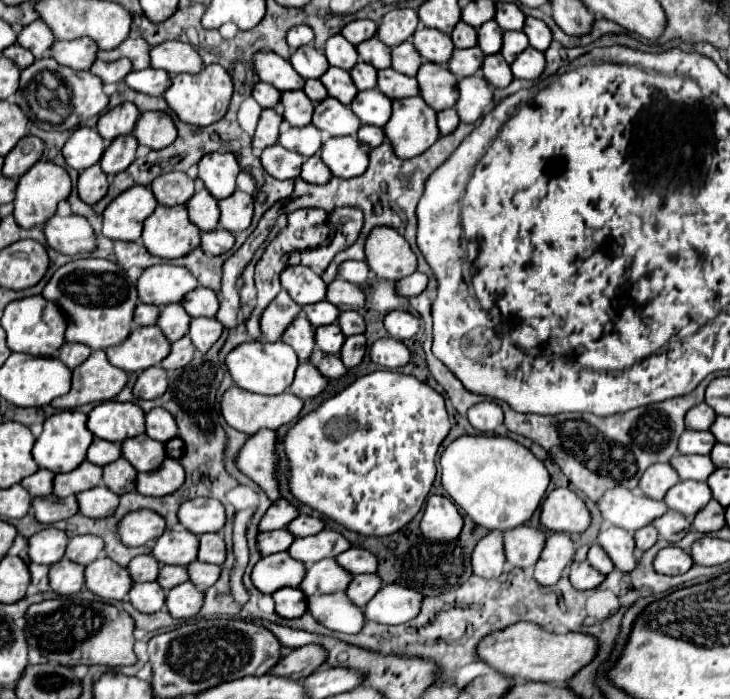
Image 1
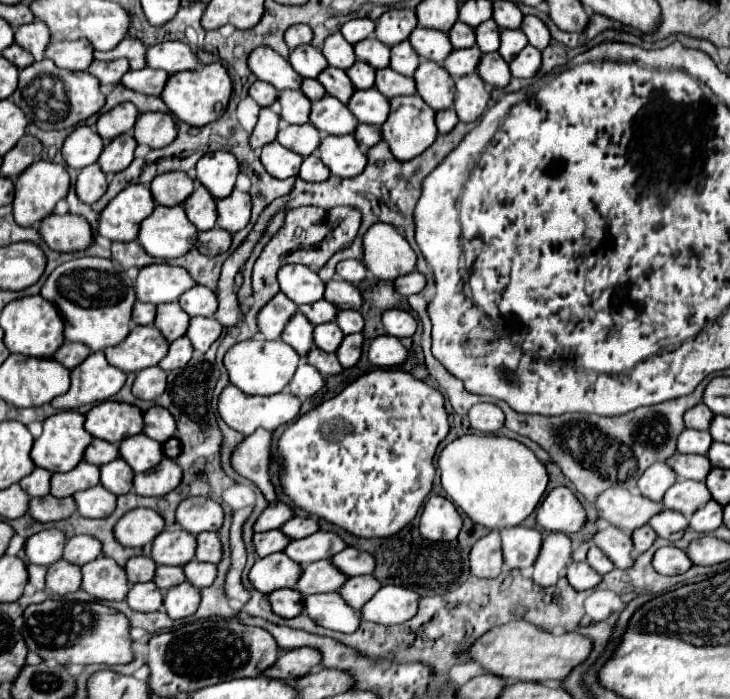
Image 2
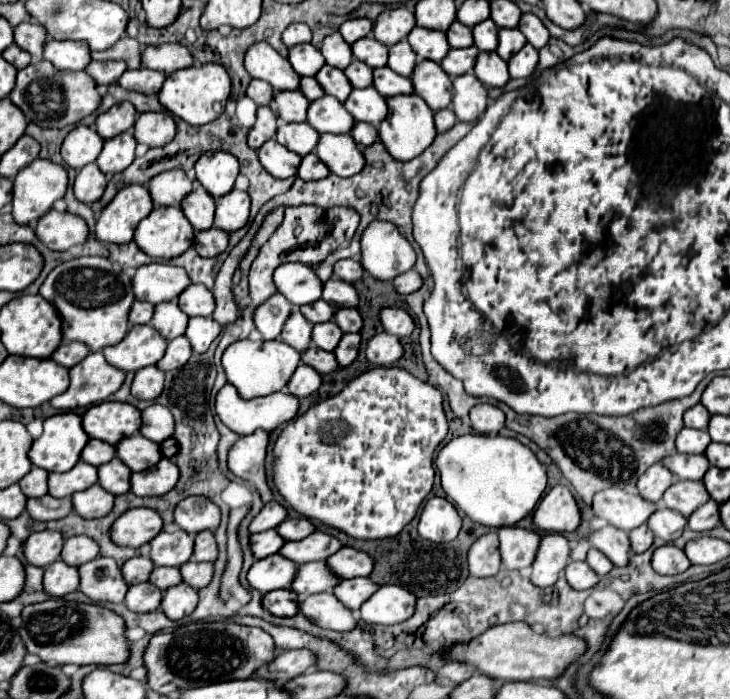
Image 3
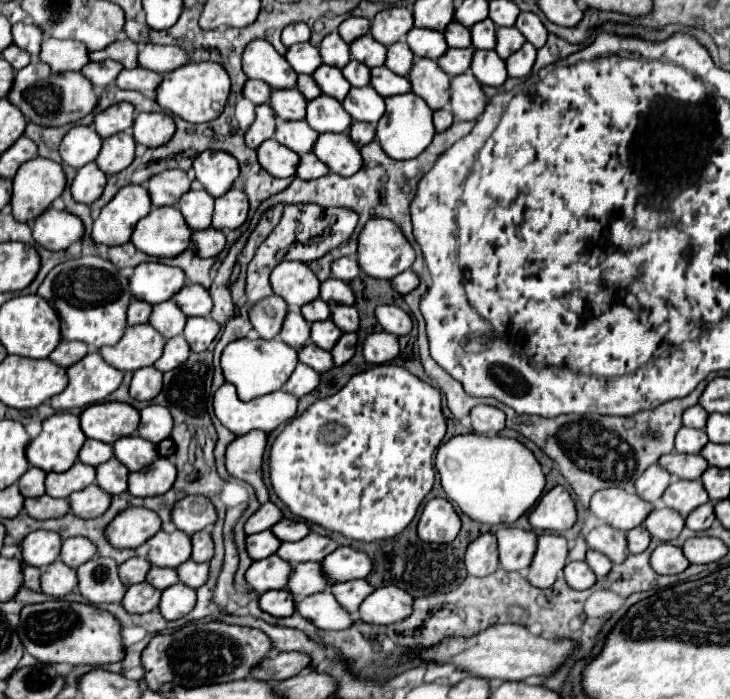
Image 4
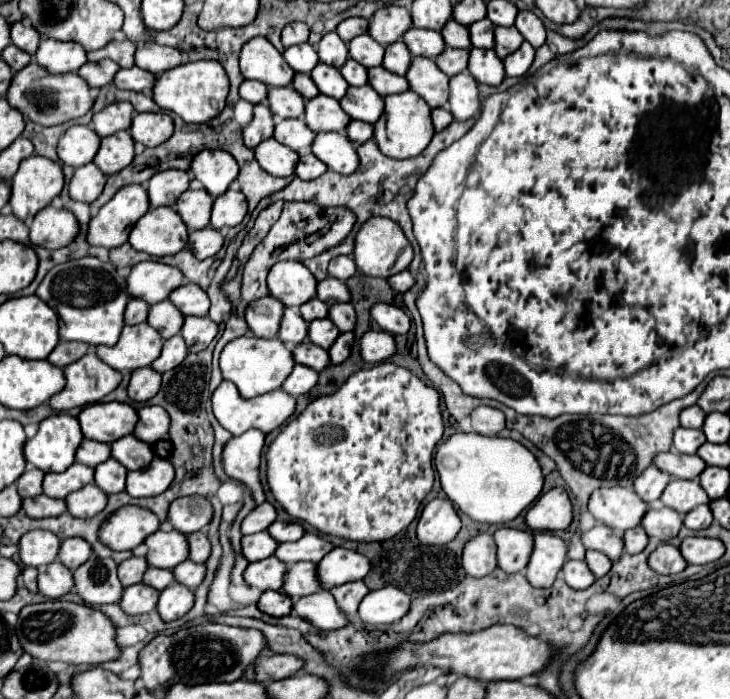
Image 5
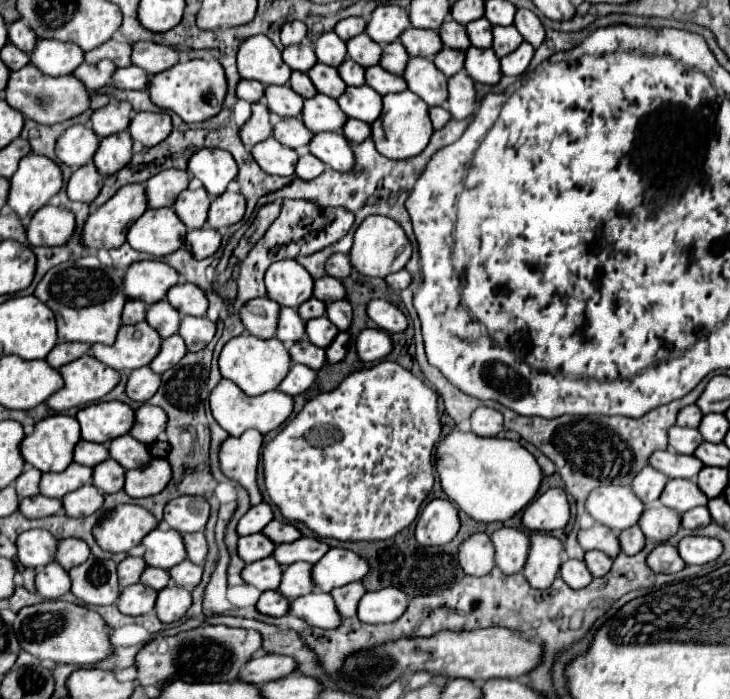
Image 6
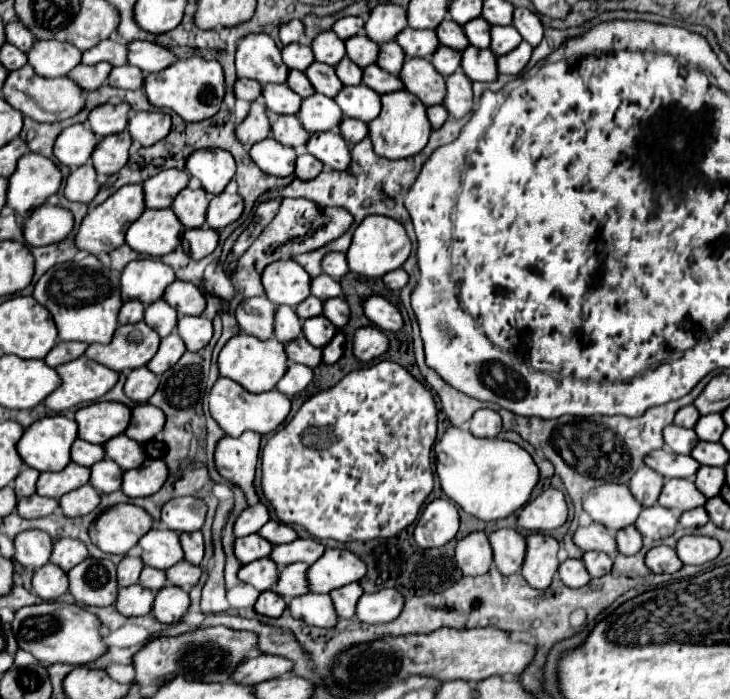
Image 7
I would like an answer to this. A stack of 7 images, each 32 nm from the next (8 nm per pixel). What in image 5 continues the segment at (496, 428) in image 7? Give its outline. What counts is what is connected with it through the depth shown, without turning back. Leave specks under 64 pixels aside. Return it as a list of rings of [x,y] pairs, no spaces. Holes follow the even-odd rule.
[[[478,406],[472,412],[472,428],[482,436],[496,436],[504,430],[504,412],[492,406]]]

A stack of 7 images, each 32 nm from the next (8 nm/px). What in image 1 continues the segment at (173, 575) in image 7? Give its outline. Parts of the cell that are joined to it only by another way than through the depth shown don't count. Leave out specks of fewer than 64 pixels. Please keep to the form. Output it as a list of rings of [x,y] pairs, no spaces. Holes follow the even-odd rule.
[[[198,560],[188,566],[190,582],[194,582],[202,590],[208,590],[220,578],[220,572],[222,572],[222,566],[206,564],[206,562],[198,562]]]

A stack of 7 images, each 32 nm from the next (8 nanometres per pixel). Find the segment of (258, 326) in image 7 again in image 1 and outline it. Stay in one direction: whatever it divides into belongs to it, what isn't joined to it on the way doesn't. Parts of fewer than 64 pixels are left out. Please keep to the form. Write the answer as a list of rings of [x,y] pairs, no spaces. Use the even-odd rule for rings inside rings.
[[[282,290],[272,302],[270,308],[264,310],[260,326],[262,336],[266,342],[276,342],[284,334],[284,330],[292,324],[292,320],[302,314],[302,306],[294,304],[294,300],[288,296],[286,290]]]

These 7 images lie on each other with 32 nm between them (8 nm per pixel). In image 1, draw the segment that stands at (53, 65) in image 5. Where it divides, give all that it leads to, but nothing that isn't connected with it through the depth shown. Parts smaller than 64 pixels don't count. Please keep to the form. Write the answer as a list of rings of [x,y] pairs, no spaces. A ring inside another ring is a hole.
[[[86,36],[78,40],[70,40],[70,42],[58,40],[52,44],[50,52],[52,52],[52,58],[56,58],[56,62],[62,66],[76,68],[76,70],[88,70],[96,62],[98,44],[94,44],[94,40]]]

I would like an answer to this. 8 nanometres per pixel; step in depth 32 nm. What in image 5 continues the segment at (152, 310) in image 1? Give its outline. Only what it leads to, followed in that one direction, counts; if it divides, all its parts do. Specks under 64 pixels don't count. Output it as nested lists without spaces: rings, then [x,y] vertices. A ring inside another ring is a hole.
[[[132,298],[132,300],[128,302],[128,308],[126,308],[126,324],[134,326],[134,324],[146,322],[148,310],[150,310],[150,306],[148,306],[144,300],[134,300],[134,298]]]

